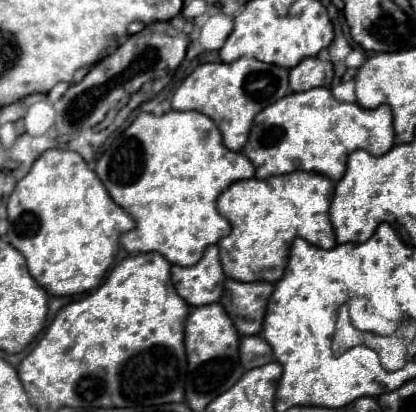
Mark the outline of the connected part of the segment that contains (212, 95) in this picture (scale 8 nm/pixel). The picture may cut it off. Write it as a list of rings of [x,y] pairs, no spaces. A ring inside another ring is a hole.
[[[241,57],[233,63],[205,63],[205,65],[199,65],[179,85],[171,105],[175,111],[205,113],[221,129],[225,147],[233,151],[241,151],[241,147],[249,137],[253,117],[261,109],[265,109],[265,105],[271,105],[273,101],[279,101],[281,97],[285,97],[285,93],[289,93],[287,75],[289,75],[289,69],[269,65],[253,57]]]

